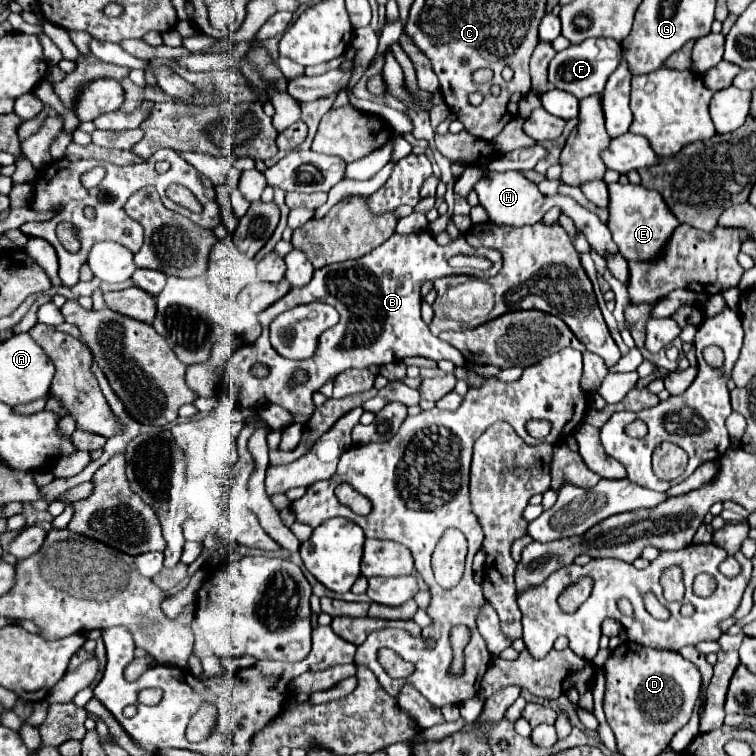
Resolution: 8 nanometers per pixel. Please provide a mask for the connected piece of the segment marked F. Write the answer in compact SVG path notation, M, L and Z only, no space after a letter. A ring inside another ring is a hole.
M586 39L560 51L548 65L548 79L556 89L572 93L576 99L596 95L604 89L606 79L622 61L622 47L614 39Z

